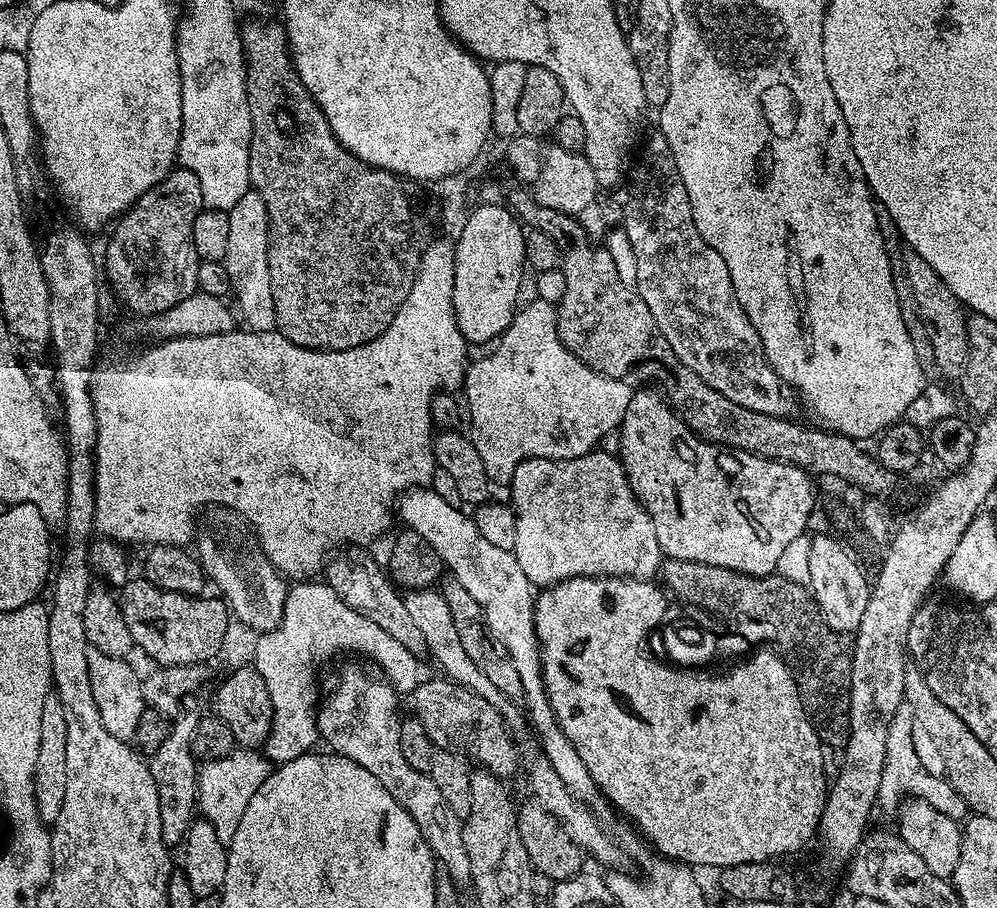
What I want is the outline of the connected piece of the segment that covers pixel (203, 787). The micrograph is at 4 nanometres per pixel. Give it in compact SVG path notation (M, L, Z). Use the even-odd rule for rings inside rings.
M254 748L232 749L226 758L209 760L198 772L198 812L203 819L214 828L218 838L227 846L234 838L234 830L238 830L238 822L242 818L246 805L258 786L266 782L266 778L272 773L274 765L263 751Z

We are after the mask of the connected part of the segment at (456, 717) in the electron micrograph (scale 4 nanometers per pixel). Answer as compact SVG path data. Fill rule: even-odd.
M447 678L439 679L421 679L420 685L406 696L407 711L418 717L422 726L426 726L426 734L430 734L433 745L457 754L465 752L473 765L476 763L483 771L501 778L509 778L518 772L520 756L516 752L516 741L504 725L498 709L461 684Z

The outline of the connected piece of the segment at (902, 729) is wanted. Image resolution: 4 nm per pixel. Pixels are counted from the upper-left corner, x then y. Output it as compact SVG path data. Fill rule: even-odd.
M900 705L891 720L890 731L886 738L886 764L883 766L881 785L877 796L877 803L883 808L895 809L900 801L903 801L909 794L916 793L922 796L928 805L934 806L936 810L946 814L954 821L965 819L968 814L968 807L964 799L948 784L943 777L929 777L927 773L919 773L916 777L914 773L908 772L909 768L919 771L922 766L918 746L912 740L914 736L913 712L908 705Z

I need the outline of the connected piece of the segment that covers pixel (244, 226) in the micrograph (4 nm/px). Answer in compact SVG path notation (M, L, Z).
M252 188L249 189L246 197L239 199L235 206L229 209L228 213L229 245L224 267L231 275L230 282L247 324L245 327L254 334L273 333L277 329L277 310L274 308L274 294L269 276L269 215L266 214L266 204L262 196Z

